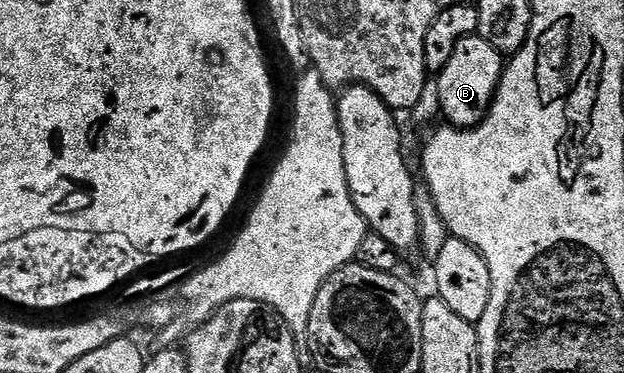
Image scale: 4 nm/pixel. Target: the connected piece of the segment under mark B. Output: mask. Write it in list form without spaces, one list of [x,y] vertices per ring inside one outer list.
[[[478,33],[467,36],[457,45],[457,49],[453,49],[453,57],[449,57],[449,61],[445,65],[445,69],[438,72],[440,81],[440,109],[442,118],[447,118],[446,122],[450,126],[466,129],[475,127],[482,119],[487,116],[487,112],[491,110],[491,101],[495,98],[495,90],[499,87],[499,78],[503,76],[505,66],[504,56],[493,45],[489,45],[489,41],[485,41]]]

